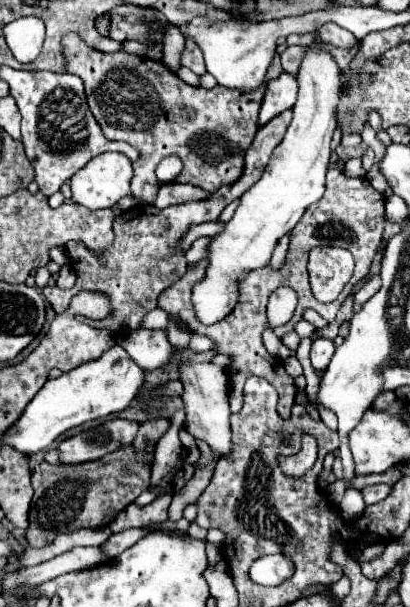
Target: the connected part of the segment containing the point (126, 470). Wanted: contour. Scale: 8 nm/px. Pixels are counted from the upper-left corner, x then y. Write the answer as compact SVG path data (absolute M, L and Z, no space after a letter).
M132 446L116 450L102 460L74 466L52 466L48 462L42 462L38 470L32 470L34 498L28 514L28 544L48 546L62 532L72 532L78 528L100 528L110 524L126 506L130 506L144 492L144 488L150 486L148 462L150 458L138 454Z

